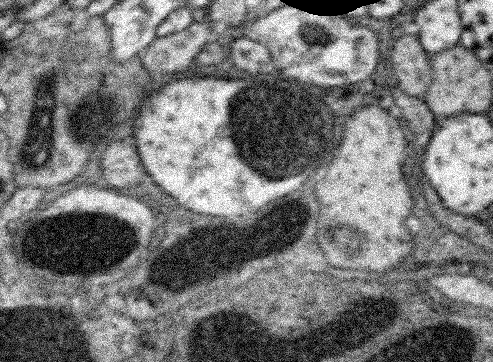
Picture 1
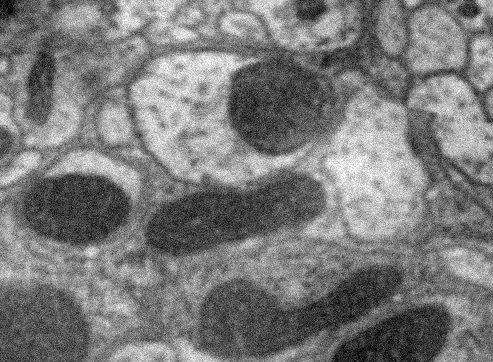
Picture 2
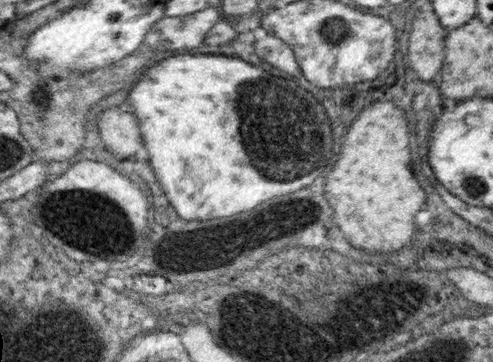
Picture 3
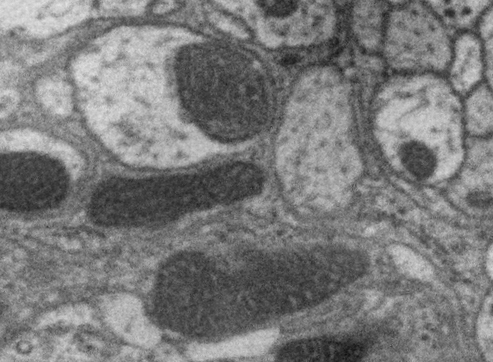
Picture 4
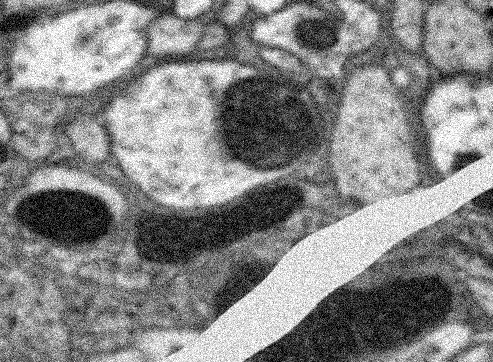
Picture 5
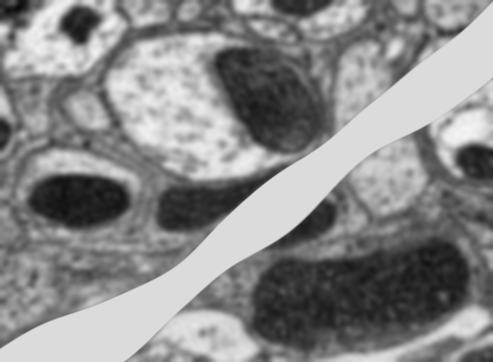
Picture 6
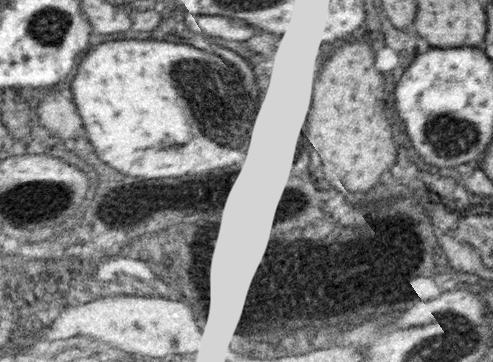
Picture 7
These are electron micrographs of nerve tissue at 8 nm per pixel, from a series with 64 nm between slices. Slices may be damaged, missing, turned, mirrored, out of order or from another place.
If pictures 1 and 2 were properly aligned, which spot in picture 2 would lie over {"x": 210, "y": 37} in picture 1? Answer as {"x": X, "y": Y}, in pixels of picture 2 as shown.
{"x": 196, "y": 4}

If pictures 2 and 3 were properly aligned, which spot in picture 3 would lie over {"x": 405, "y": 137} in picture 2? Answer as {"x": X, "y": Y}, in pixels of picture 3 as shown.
{"x": 409, "y": 163}

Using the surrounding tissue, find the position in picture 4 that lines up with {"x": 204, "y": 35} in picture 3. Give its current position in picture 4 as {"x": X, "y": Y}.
{"x": 157, "y": 7}

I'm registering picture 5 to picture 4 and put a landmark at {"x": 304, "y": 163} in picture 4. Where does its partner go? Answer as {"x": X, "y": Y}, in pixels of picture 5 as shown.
{"x": 362, "y": 166}

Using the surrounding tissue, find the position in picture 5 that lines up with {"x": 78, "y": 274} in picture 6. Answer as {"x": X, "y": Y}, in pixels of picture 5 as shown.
{"x": 70, "y": 307}

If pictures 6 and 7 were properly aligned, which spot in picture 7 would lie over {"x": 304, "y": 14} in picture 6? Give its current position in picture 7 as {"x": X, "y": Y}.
{"x": 262, "y": 9}

